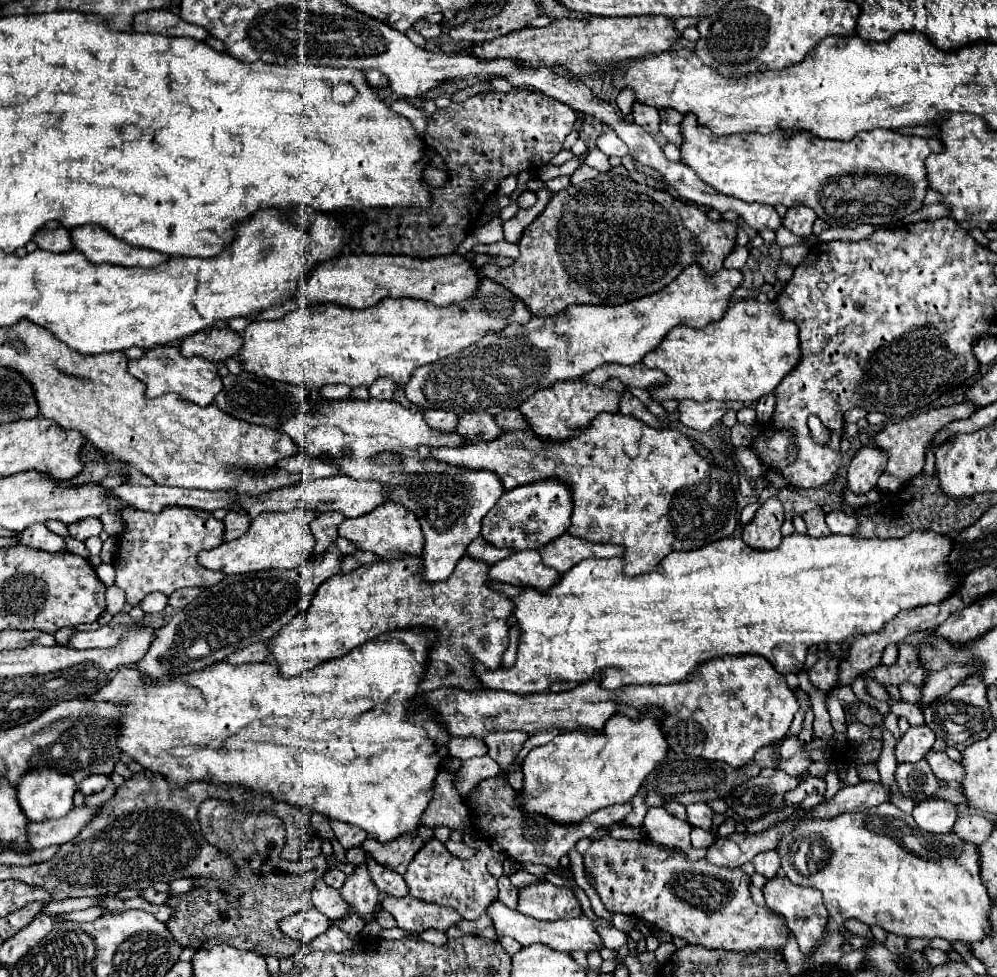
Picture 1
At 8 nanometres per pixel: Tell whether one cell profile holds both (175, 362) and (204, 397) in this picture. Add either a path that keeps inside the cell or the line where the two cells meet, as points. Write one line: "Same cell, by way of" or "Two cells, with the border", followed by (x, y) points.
Same cell, by way of (181, 374), (207, 390)

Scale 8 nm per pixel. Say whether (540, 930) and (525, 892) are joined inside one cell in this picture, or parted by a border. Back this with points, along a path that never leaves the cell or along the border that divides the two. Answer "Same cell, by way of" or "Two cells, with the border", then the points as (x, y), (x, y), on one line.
Two cells, with the border (515, 909), (522, 913), (522, 915), (527, 915), (528, 917), (539, 919), (540, 921), (568, 920), (578, 918), (582, 914)

